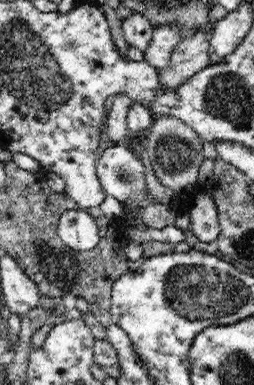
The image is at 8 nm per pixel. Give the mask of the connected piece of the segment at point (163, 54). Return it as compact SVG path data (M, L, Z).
M178 27L174 28L153 28L153 35L149 47L143 52L147 64L158 71L164 71L171 60L172 50L182 42L188 34Z

